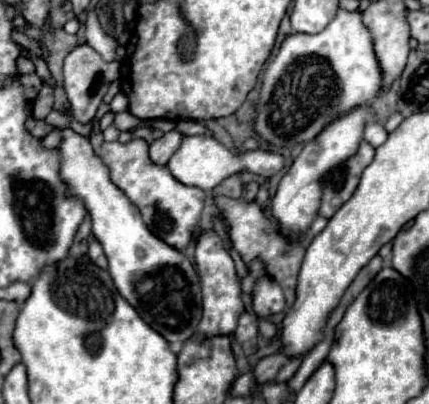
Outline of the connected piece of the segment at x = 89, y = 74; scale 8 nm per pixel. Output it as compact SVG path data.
M88 44L76 46L64 60L64 90L70 102L72 118L80 124L88 124L96 116L96 110L102 104L110 82L116 78L120 78L120 62L104 62L102 56Z

